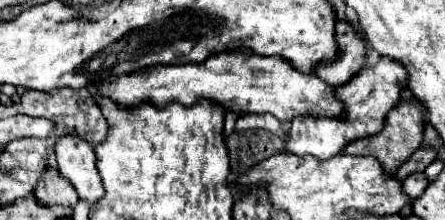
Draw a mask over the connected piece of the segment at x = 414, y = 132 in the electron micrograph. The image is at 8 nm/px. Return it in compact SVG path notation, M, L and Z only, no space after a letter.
M413 99L401 101L399 105L395 105L385 121L383 131L379 131L377 135L371 137L363 137L359 141L353 141L345 147L345 153L349 155L373 155L379 159L379 163L383 165L385 173L397 173L397 169L421 147L423 141L423 125L425 125L425 113L419 109L421 105L417 105Z

